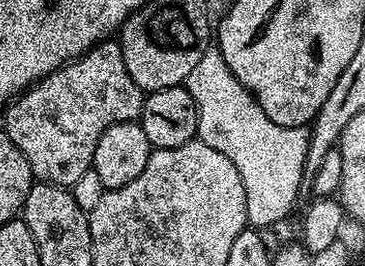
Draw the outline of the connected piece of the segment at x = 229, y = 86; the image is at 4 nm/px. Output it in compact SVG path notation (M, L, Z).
M209 48L205 56L201 56L193 72L189 72L185 85L189 96L193 96L197 104L198 141L209 144L209 148L217 148L217 152L227 157L233 163L233 168L237 168L237 172L241 175L241 184L245 184L245 212L248 223L255 228L264 228L263 226L275 226L278 222L285 221L290 216L295 201L299 198L299 189L305 186L303 169L305 168L305 156L309 152L308 127L273 124L273 120L265 116L261 104L257 104L255 97L239 83L237 76L229 72L217 48Z

